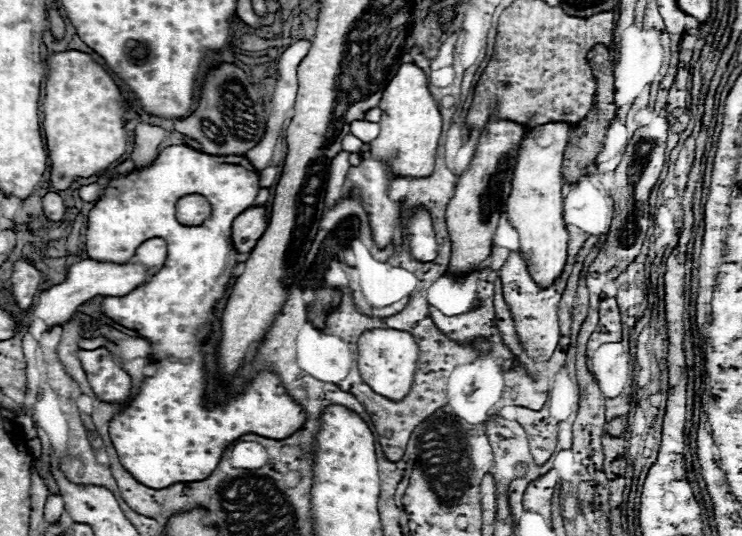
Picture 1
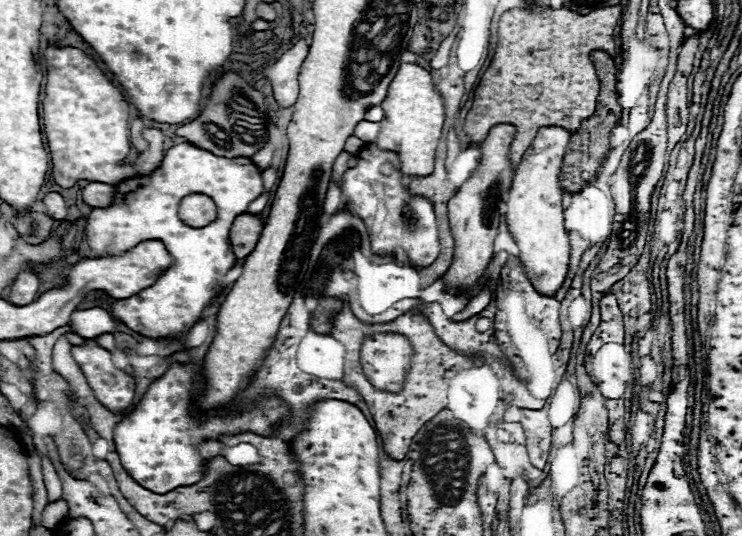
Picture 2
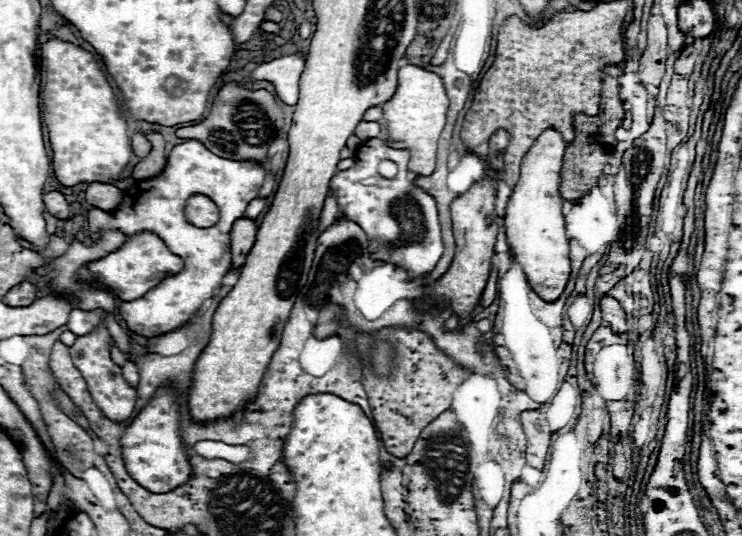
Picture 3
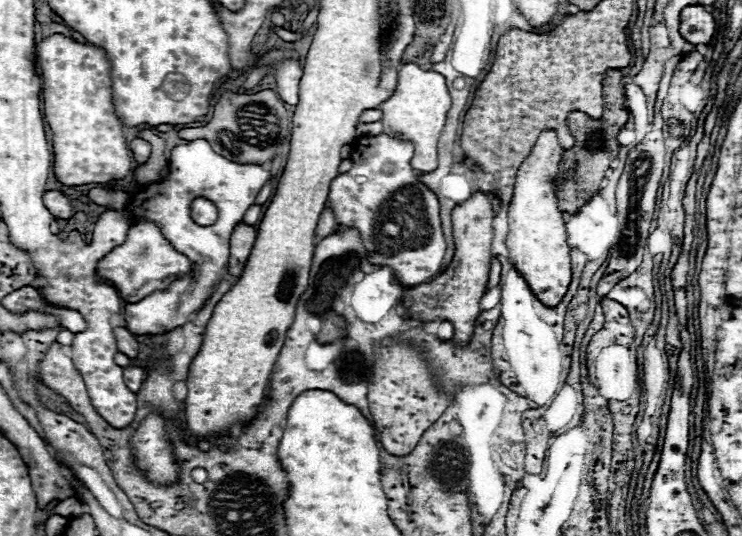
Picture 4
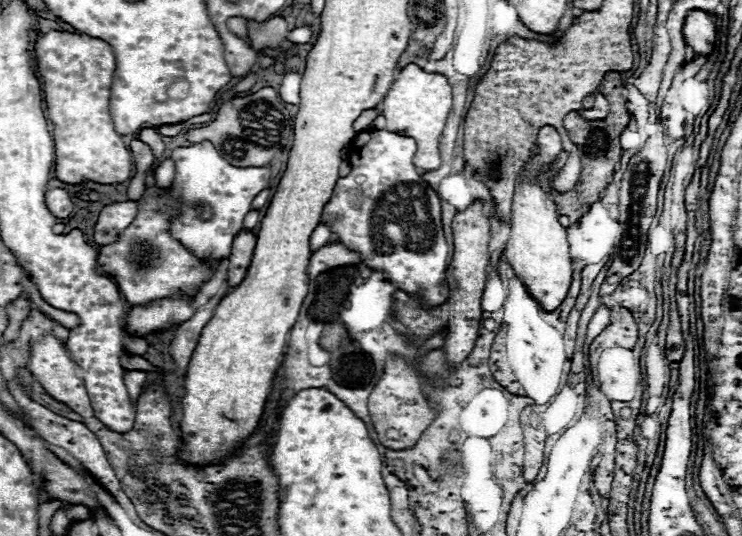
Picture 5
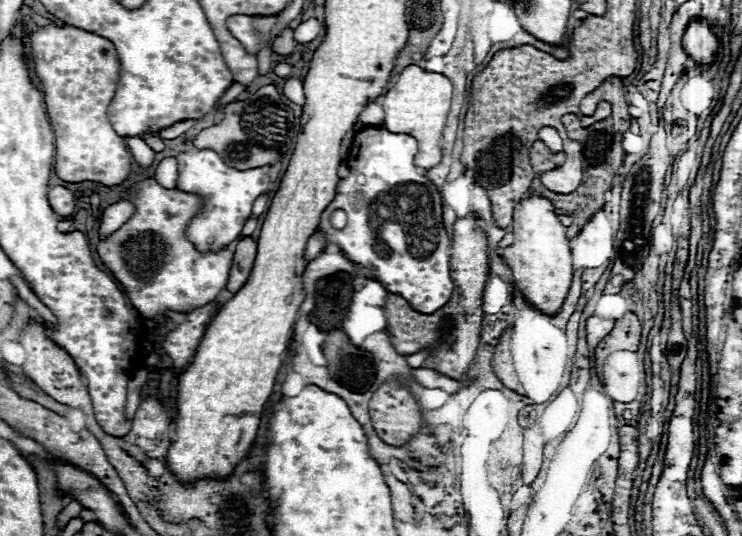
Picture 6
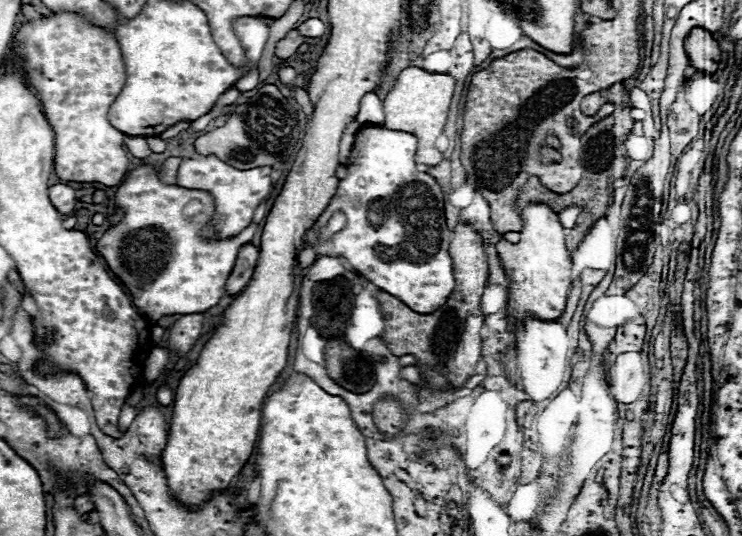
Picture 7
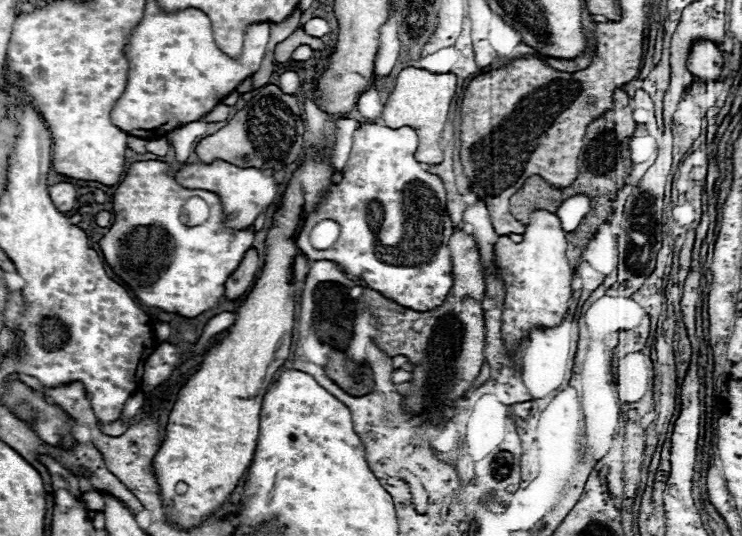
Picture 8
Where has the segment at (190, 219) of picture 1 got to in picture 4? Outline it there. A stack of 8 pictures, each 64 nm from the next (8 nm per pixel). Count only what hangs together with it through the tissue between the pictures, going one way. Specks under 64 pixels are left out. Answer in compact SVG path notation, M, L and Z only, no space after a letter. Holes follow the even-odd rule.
M196 198L190 208L192 208L194 222L198 222L200 226L208 226L218 216L216 214L216 206L210 200L204 200L204 198Z

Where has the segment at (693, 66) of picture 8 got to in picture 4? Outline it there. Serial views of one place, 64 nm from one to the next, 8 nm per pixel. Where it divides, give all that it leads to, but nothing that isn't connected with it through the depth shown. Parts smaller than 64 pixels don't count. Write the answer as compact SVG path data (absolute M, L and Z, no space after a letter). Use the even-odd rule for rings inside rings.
M686 6L686 10L682 10L680 30L690 44L710 44L716 22L704 6Z

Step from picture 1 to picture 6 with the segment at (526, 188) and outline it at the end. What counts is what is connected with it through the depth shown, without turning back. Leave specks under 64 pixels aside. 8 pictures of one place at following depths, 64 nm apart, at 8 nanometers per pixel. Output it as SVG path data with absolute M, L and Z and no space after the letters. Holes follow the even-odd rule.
M542 128L540 130L540 140L552 150L552 152L562 152L562 140L554 128ZM536 194L528 196L528 200L520 200L514 210L512 232L516 234L514 244L504 248L500 254L512 272L514 288L530 306L534 306L542 314L558 314L570 290L572 258L566 240L566 228L560 224L554 206L546 202L546 198L538 198Z

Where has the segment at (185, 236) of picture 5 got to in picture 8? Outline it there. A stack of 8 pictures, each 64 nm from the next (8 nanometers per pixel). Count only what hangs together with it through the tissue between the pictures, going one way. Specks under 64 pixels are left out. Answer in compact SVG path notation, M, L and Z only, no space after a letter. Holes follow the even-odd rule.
M212 162L212 164L188 164L180 172L176 172L176 178L182 186L194 188L194 190L210 190L220 196L222 208L226 212L226 226L242 230L258 218L258 214L266 212L270 206L276 205L280 199L278 185L274 178L258 168L240 168L232 166L228 162Z

